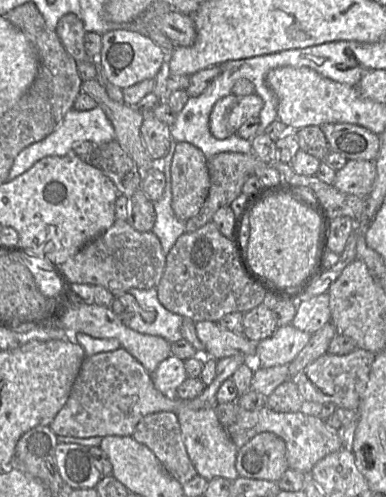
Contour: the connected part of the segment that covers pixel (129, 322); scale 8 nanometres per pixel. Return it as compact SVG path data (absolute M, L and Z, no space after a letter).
M132 288L126 293L133 295L142 309L139 312L125 311L123 315L118 315L127 327L142 334L160 336L169 343L183 338L180 328L184 318L162 306L156 288Z

